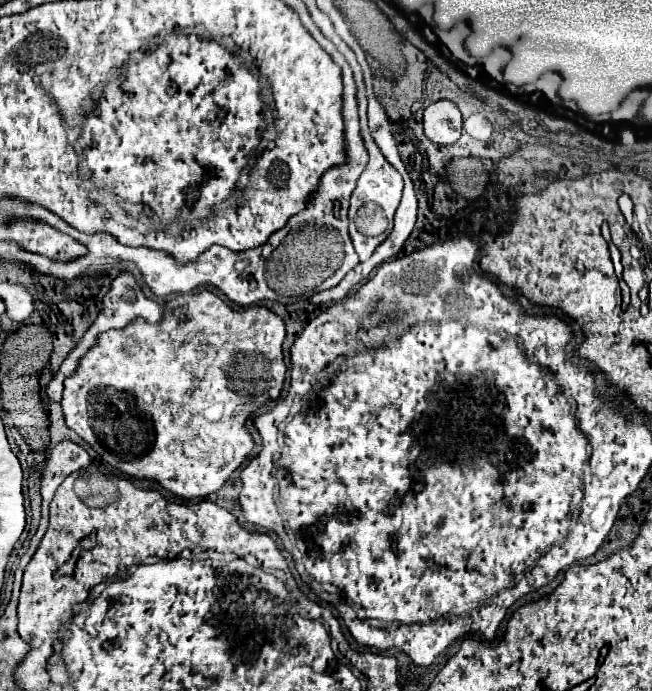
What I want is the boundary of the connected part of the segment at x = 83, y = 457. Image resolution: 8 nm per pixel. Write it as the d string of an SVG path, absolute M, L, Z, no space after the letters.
M72 440L58 442L46 456L42 478L40 478L40 494L42 494L42 516L48 516L48 504L62 484L62 480L76 470L82 470L90 464L88 452Z

